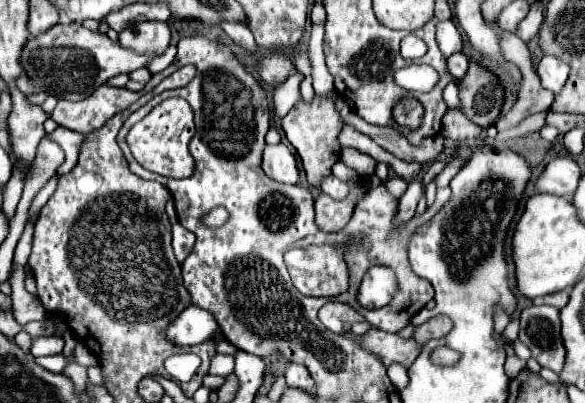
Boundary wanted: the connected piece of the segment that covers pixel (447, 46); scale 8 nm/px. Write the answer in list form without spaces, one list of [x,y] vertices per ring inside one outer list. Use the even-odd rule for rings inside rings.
[[[444,20],[436,26],[436,40],[438,40],[438,46],[440,46],[440,50],[444,52],[446,58],[454,52],[460,52],[462,44],[464,44],[462,34],[452,20]]]

